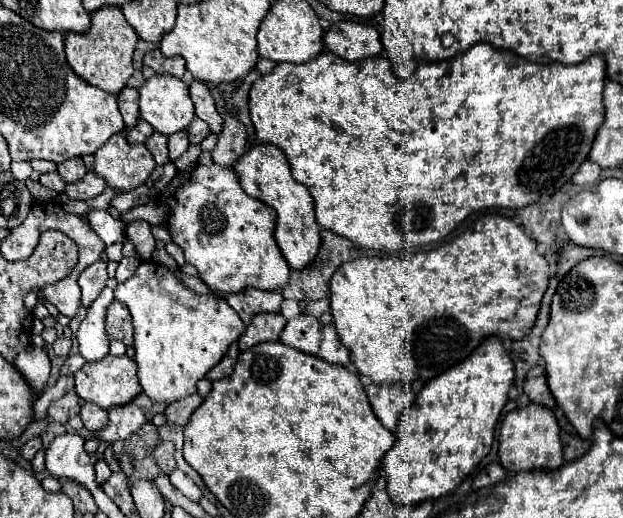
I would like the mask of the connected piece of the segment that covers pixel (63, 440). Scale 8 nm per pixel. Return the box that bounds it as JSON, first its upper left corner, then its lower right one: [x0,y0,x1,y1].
[45,432,95,488]

